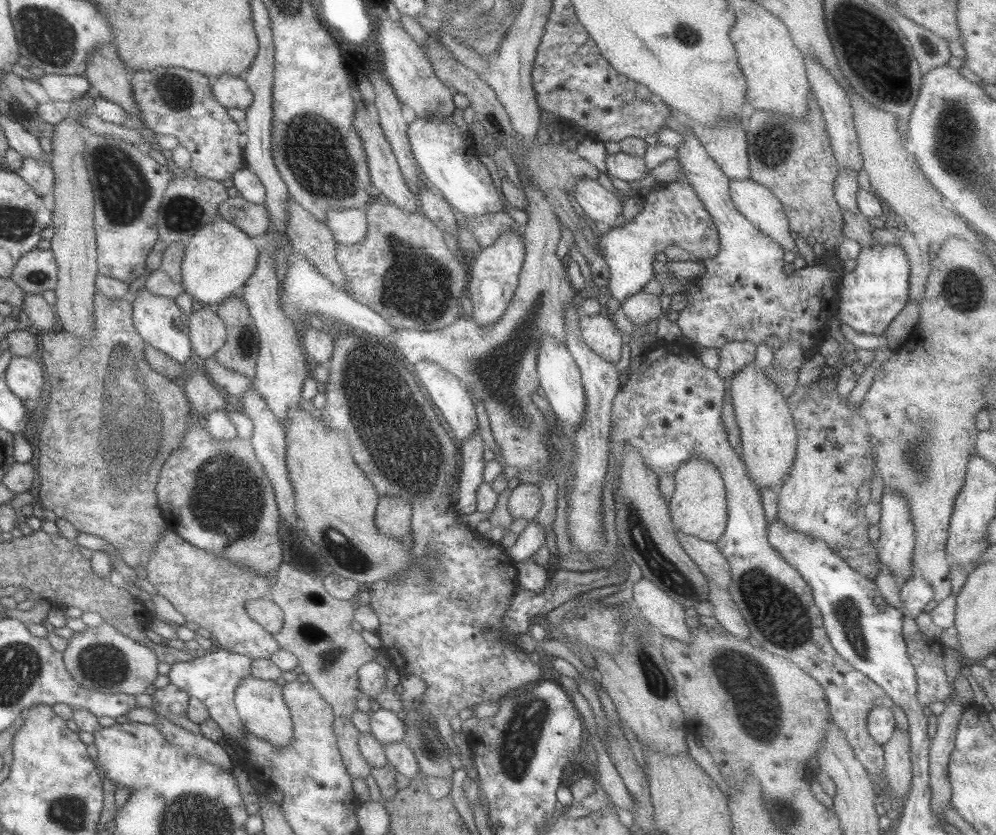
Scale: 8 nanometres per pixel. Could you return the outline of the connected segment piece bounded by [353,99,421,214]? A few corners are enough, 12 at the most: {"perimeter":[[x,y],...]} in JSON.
{"perimeter":[[360,99],[353,127],[372,184],[396,206],[420,213],[379,124]]}

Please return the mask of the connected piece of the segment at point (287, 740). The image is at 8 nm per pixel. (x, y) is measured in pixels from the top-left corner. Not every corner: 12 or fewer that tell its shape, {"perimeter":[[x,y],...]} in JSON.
{"perimeter":[[250,675],[235,692],[244,726],[285,750],[293,718],[283,686]]}

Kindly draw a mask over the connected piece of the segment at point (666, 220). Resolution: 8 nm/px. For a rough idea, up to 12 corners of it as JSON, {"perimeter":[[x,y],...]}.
{"perimeter":[[687,181],[646,191],[600,237],[620,304],[655,277],[656,252],[718,254],[719,230]]}

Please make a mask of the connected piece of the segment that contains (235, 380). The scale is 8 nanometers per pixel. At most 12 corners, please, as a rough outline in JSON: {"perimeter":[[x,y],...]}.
{"perimeter":[[215,356],[205,373],[230,399],[239,399],[252,379],[234,372]]}

